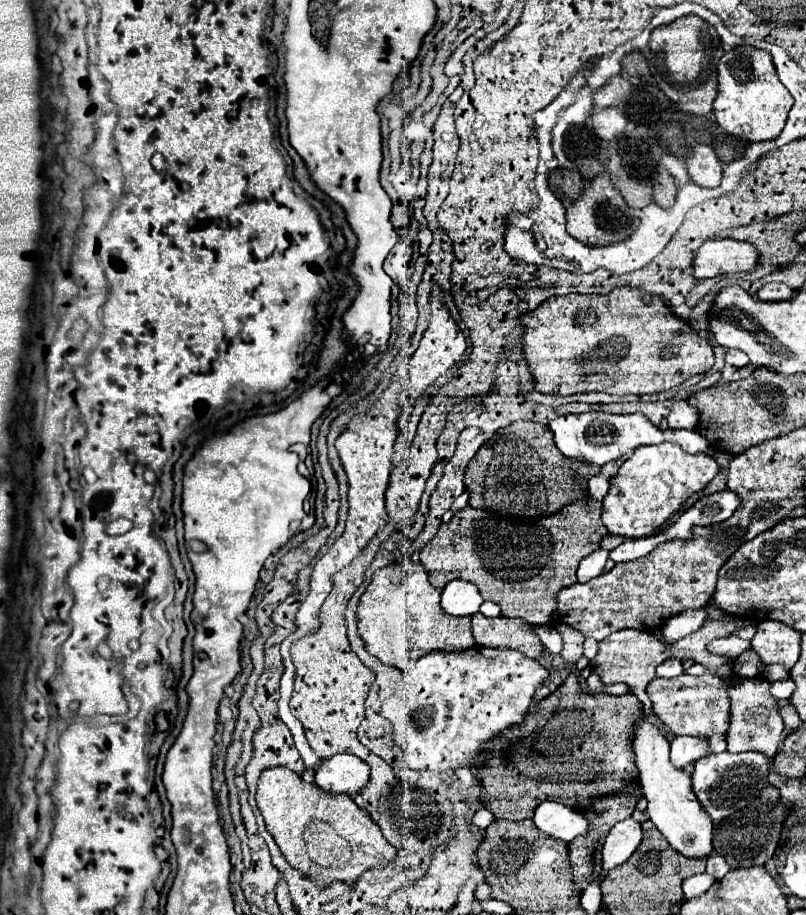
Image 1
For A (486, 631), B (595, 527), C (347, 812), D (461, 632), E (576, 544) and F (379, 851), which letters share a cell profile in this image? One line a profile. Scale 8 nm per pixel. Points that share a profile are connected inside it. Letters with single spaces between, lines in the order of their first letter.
A
B E
C F
D

